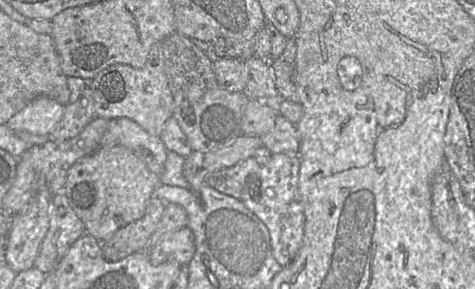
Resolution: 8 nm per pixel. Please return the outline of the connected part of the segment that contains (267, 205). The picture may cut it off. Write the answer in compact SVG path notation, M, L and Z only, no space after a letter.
M273 154L251 183L251 178L248 179L240 199L266 225L274 257L283 267L294 259L303 242L305 213L299 192L299 171L299 154Z

